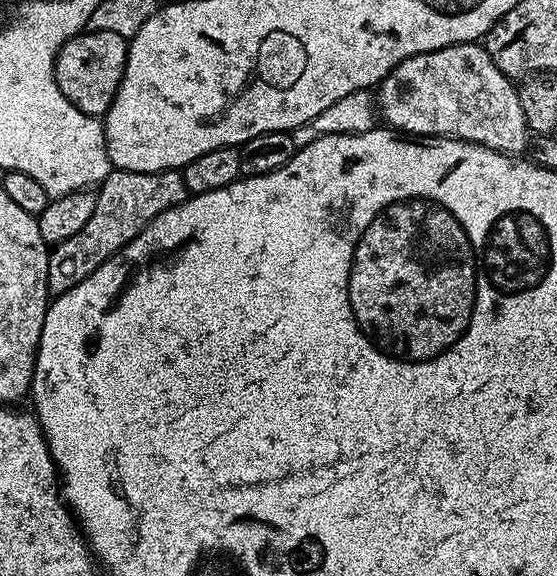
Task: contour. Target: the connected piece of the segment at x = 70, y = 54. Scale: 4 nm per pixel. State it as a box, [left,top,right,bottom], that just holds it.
[55,30,129,117]

